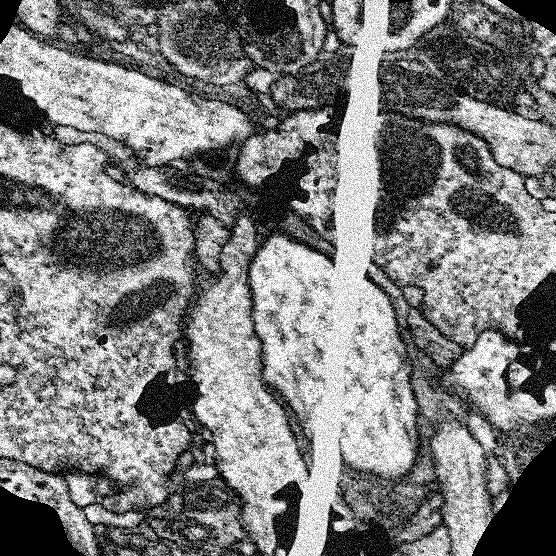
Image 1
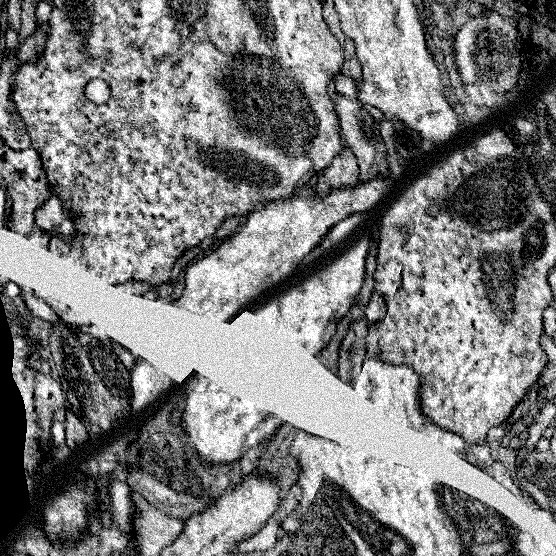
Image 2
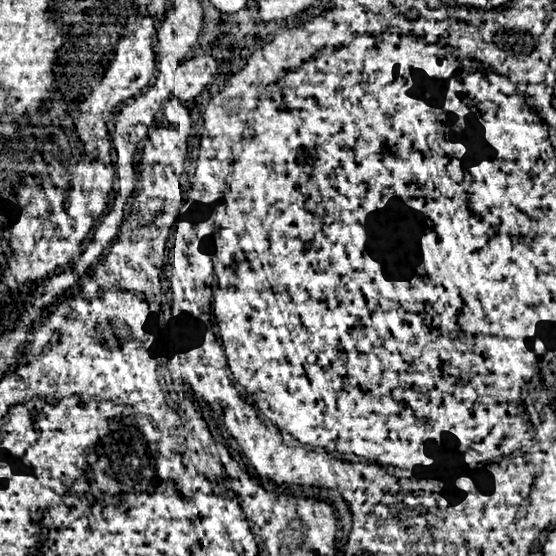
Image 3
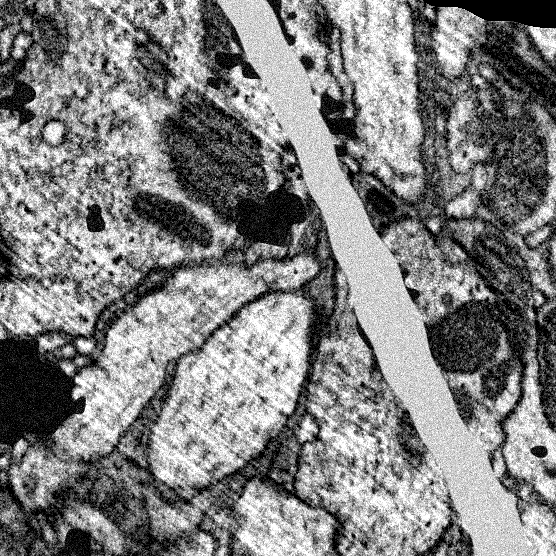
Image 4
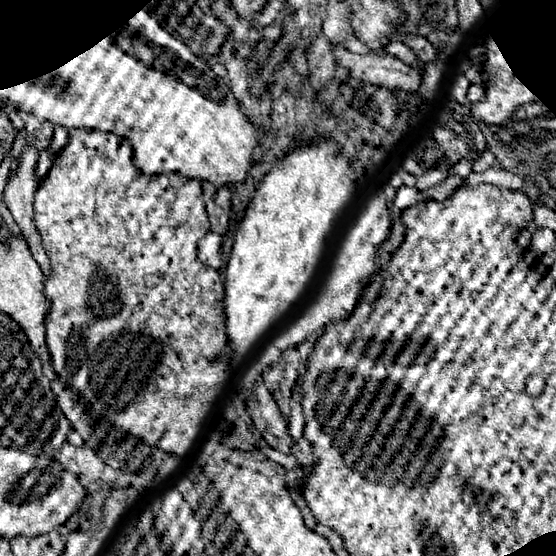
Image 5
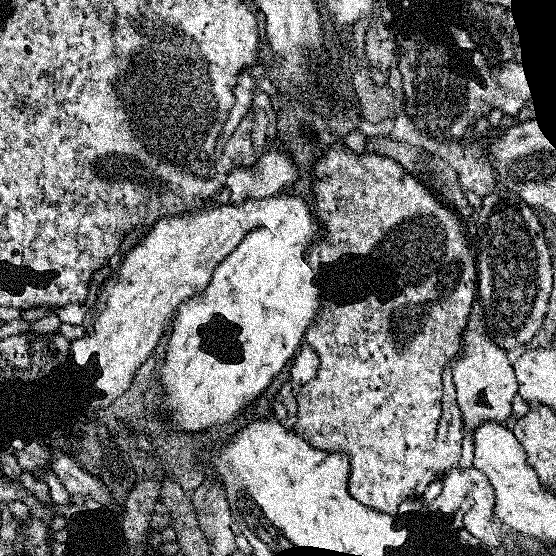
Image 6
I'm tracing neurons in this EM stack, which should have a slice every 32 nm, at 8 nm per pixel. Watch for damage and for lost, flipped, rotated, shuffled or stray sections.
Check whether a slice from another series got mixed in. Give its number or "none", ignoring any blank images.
3

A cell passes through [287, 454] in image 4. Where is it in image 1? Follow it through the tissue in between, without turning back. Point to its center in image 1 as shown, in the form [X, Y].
[445, 351]

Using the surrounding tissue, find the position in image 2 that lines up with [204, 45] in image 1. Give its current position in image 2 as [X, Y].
[489, 60]

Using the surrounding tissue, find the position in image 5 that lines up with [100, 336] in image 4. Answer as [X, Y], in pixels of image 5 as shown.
[396, 213]

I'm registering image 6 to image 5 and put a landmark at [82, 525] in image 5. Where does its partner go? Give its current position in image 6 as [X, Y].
[496, 119]

